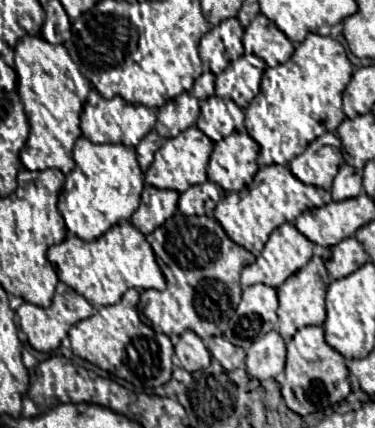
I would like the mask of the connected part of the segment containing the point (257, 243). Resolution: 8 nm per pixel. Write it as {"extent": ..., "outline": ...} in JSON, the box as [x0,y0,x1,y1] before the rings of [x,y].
{"extent":[214,164,331,256],"outline":[[[272,164],[272,166],[260,168],[258,174],[254,176],[252,184],[246,186],[244,190],[224,192],[216,210],[214,210],[214,218],[222,224],[226,234],[236,244],[244,246],[254,256],[260,256],[260,252],[262,252],[262,248],[274,228],[278,228],[284,222],[294,222],[304,210],[320,208],[331,201],[330,191],[300,182],[288,170],[288,166]]]}

